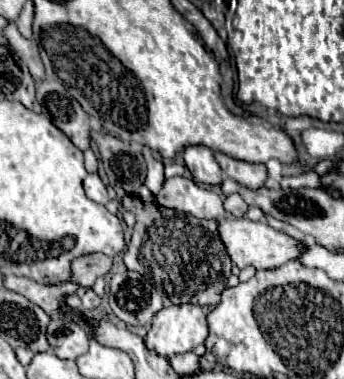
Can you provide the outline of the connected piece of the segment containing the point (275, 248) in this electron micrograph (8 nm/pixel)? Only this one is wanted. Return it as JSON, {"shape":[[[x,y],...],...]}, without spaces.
{"shape":[[[227,218],[219,224],[219,232],[233,264],[239,268],[255,266],[257,270],[275,270],[281,264],[297,258],[305,248],[303,240],[297,240],[281,230],[275,230],[265,222],[253,222],[249,218]]]}

